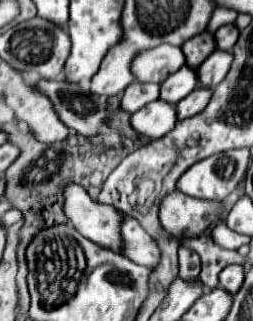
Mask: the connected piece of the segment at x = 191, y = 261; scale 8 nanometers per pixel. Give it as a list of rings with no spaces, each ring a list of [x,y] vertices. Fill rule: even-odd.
[[[180,245],[178,249],[179,276],[184,280],[196,280],[201,271],[199,256],[189,248]]]

